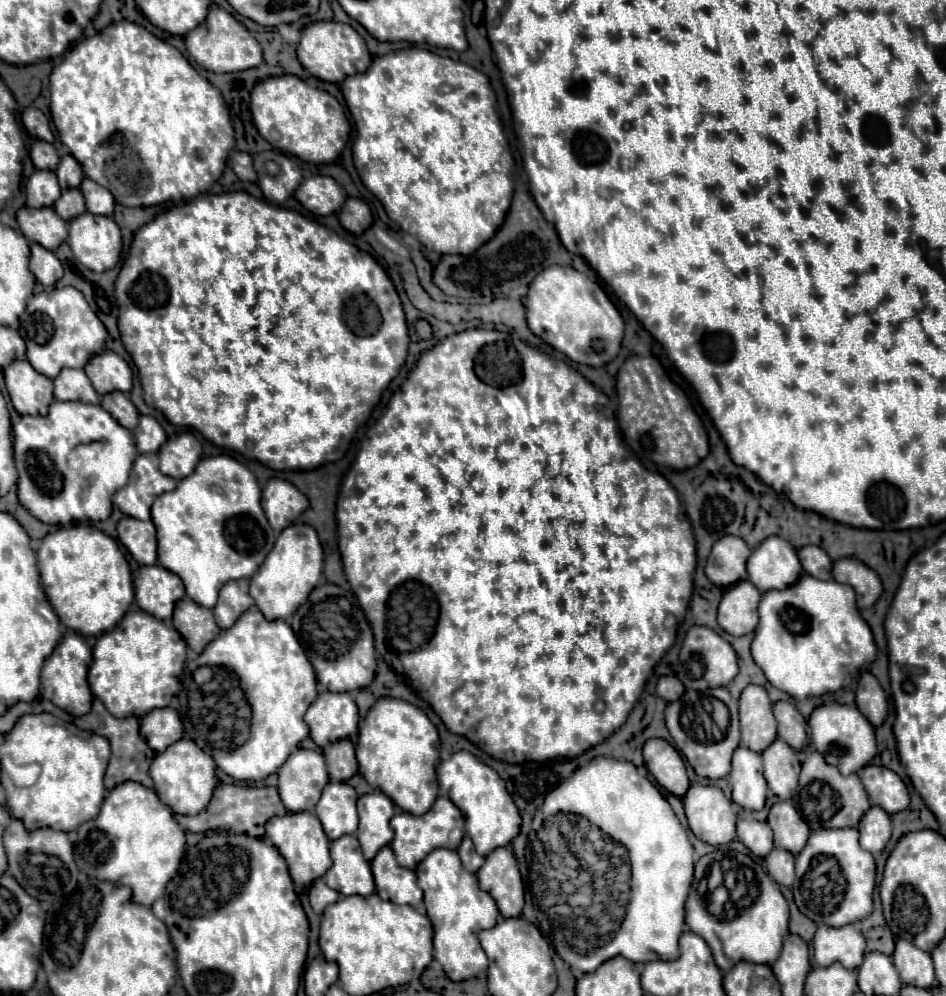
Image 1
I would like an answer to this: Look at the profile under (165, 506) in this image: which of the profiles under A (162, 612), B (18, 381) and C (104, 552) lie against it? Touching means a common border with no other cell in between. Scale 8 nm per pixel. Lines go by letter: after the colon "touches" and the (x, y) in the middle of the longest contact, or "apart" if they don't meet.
A: touches (174, 574)
B: apart
C: apart

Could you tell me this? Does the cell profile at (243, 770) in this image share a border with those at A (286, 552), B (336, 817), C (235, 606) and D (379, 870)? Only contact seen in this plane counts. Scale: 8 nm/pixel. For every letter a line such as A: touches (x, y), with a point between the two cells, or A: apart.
A: touches (266, 618)
B: apart
C: touches (237, 618)
D: apart

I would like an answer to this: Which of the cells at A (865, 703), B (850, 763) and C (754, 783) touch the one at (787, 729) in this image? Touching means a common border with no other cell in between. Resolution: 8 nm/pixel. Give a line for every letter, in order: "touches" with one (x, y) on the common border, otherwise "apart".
A: apart
B: touches (807, 732)
C: apart

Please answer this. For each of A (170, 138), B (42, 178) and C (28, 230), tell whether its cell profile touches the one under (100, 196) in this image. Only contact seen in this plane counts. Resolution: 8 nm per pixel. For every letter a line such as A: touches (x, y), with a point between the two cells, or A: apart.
A: touches (102, 186)
B: apart
C: apart

